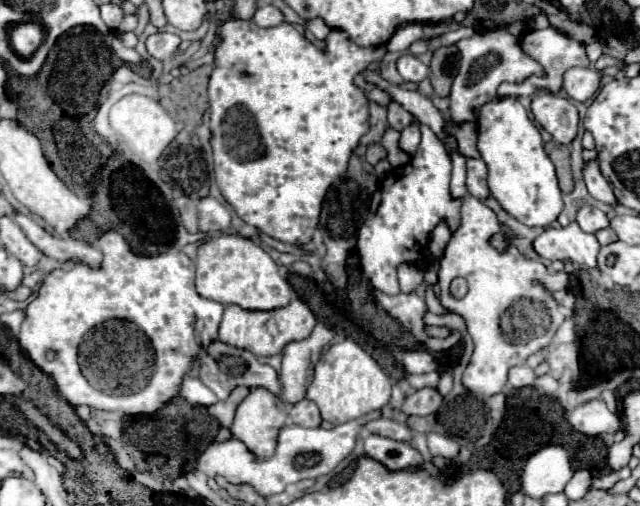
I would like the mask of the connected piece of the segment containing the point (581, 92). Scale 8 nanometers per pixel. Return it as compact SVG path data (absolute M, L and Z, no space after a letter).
M587 66L587 68L569 68L563 74L563 90L567 92L569 98L585 102L585 100L589 100L597 92L601 74L615 76L618 71L618 67L607 68L605 72L597 72L593 66Z

